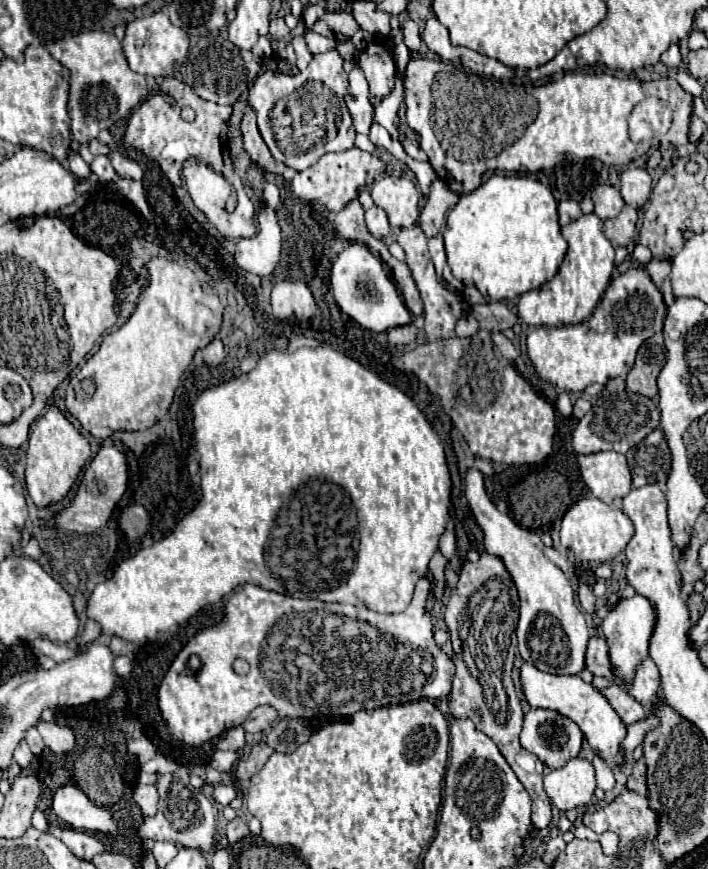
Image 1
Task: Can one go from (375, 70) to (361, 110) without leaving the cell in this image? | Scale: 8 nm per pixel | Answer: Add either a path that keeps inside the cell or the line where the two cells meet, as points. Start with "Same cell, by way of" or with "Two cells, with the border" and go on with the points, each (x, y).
Two cells, with the border (356, 62), (359, 63), (360, 68), (362, 68), (362, 70), (364, 71), (366, 80), (369, 84), (369, 99), (371, 100), (371, 103), (374, 107)

